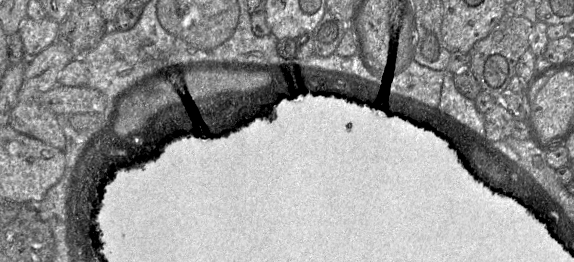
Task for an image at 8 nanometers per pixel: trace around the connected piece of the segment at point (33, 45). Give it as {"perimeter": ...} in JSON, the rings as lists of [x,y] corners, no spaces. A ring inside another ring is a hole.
{"perimeter":[[[45,17],[42,20],[26,18],[18,29],[26,57],[38,55],[45,48],[56,42],[60,24]]]}

